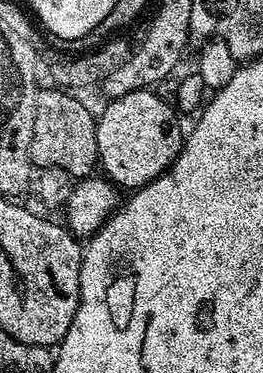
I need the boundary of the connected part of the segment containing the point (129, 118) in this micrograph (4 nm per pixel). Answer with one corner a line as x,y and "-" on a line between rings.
153,90
133,91
119,99
111,99
102,115
97,116
98,161
105,178
119,188
145,187
156,177
170,170
184,142
179,116
169,102
165,103

